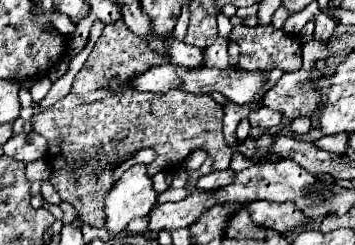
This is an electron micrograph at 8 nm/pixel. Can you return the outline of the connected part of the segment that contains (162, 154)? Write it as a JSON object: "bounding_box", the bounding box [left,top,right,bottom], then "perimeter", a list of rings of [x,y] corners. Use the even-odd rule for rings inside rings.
{"bounding_box":[31,20,233,228],"perimeter":[[[123,20],[111,22],[111,24],[105,26],[101,38],[97,40],[93,52],[89,54],[85,66],[77,72],[77,76],[75,76],[75,80],[73,80],[73,86],[71,86],[71,92],[69,92],[65,98],[61,98],[59,102],[55,102],[51,108],[47,108],[47,110],[35,114],[33,120],[31,120],[31,122],[33,122],[33,130],[35,130],[37,134],[45,136],[47,146],[49,146],[49,150],[47,150],[47,162],[53,164],[53,166],[51,166],[49,182],[53,184],[53,188],[57,188],[57,192],[59,192],[59,196],[61,196],[63,202],[69,202],[71,206],[75,206],[75,208],[79,210],[81,222],[85,222],[85,224],[89,224],[89,226],[103,228],[103,224],[105,224],[105,214],[103,214],[103,196],[109,192],[109,188],[111,188],[111,184],[113,184],[113,172],[115,172],[115,170],[117,170],[117,168],[119,168],[119,166],[121,166],[129,156],[133,156],[135,152],[139,152],[139,150],[143,150],[143,148],[153,148],[155,154],[157,154],[155,162],[151,162],[151,164],[147,166],[147,172],[149,172],[151,178],[153,178],[159,170],[161,170],[161,172],[171,170],[175,162],[183,164],[183,160],[185,160],[193,150],[197,150],[197,148],[203,148],[207,154],[213,156],[213,160],[215,160],[215,162],[213,162],[213,168],[215,168],[215,170],[227,170],[227,168],[229,168],[229,162],[231,162],[231,154],[233,154],[233,152],[227,148],[225,138],[223,138],[223,132],[221,132],[221,128],[223,128],[223,106],[217,104],[209,94],[205,94],[205,96],[193,96],[191,92],[185,92],[183,88],[173,88],[173,92],[165,92],[165,96],[153,96],[153,92],[133,92],[133,88],[129,88],[129,84],[125,84],[125,80],[133,80],[133,76],[137,76],[139,72],[147,72],[149,68],[155,68],[155,64],[169,64],[169,60],[165,60],[165,54],[163,54],[163,52],[153,52],[153,50],[149,48],[149,40],[141,40],[139,36],[133,36],[133,32],[129,32],[129,30],[125,28]],[[109,80],[121,80],[121,84],[125,84],[125,88],[119,88],[117,92],[111,92],[111,88],[105,88],[105,84],[107,84]]]}

